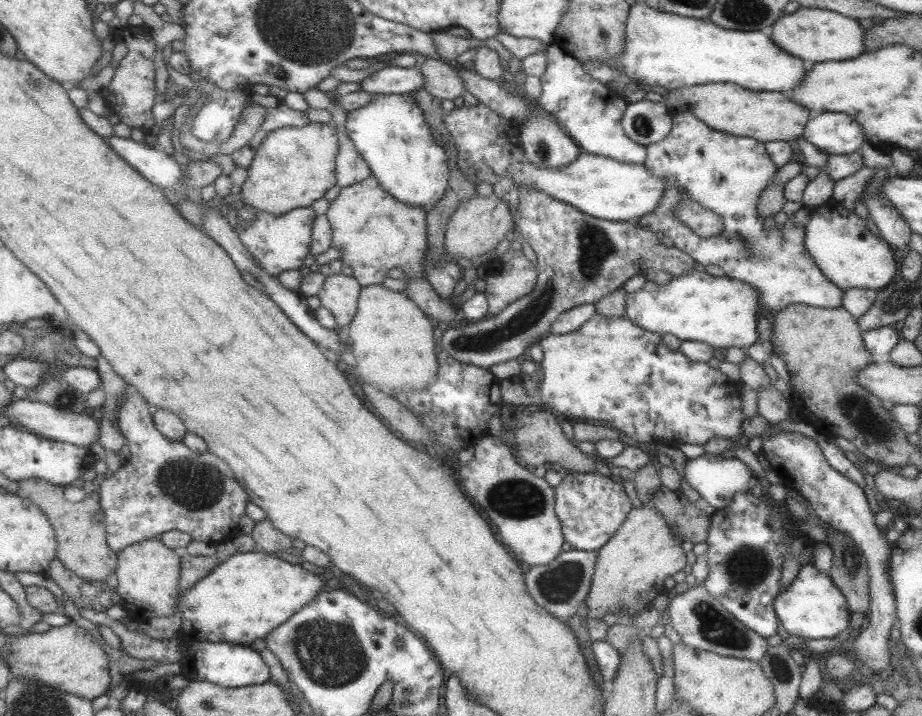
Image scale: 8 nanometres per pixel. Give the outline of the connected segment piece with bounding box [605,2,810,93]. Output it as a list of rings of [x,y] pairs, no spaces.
[[[644,3],[630,5],[624,24],[622,53],[613,61],[605,62],[612,69],[622,70],[628,80],[661,86],[663,91],[705,83],[739,84],[747,90],[790,91],[805,74],[808,63],[781,50],[769,37],[768,31],[729,30],[713,24],[709,17],[698,19],[683,15],[659,12]]]

